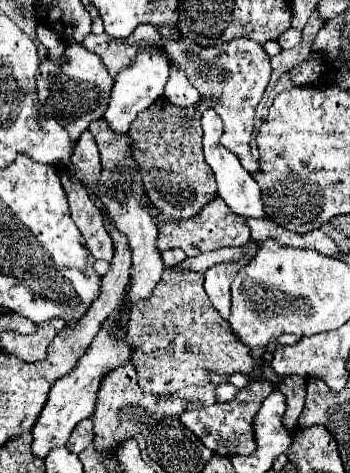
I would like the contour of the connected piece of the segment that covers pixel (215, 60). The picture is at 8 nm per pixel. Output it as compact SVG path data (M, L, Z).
M175 31L173 39L169 39L169 41L163 43L163 45L165 45L165 53L169 55L169 61L175 63L179 69L185 71L187 79L199 89L201 95L209 95L209 97L219 97L219 99L221 99L221 101L217 103L217 107L215 107L217 115L219 115L221 121L223 121L221 147L225 147L225 149L229 149L233 155L237 155L239 161L241 161L241 165L243 165L251 175L255 175L255 173L259 171L259 169L257 169L257 167L259 167L259 165L257 165L259 151L254 137L264 121L262 119L266 119L273 99L279 93L292 89L295 86L291 81L289 71L283 73L283 75L275 81L275 85L271 83L271 79L269 82L269 77L271 77L269 55L265 53L265 49L263 49L259 43L253 43L253 41L249 41L249 39L233 39L233 41L225 43L225 45L219 45L219 47L199 47L197 43L179 37L179 33Z

